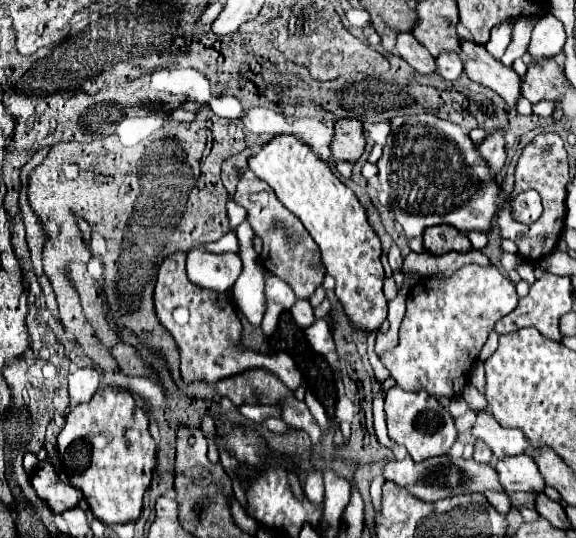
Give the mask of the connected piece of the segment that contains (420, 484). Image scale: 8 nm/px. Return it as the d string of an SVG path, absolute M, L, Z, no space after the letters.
M410 456L404 460L394 460L384 466L386 480L396 482L396 486L402 488L418 488L418 498L422 502L436 502L442 498L450 498L464 492L486 492L486 490L502 490L498 482L498 474L490 464L478 464L474 460L464 458L448 458L448 456L436 456L428 458L420 464L416 464Z

